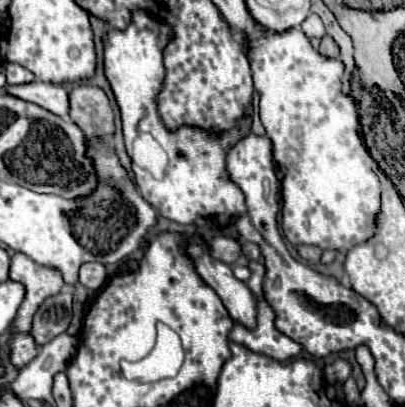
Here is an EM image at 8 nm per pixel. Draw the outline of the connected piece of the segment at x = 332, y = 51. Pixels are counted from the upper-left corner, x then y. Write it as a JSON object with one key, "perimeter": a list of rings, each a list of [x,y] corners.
{"perimeter":[[[323,36],[321,38],[321,48],[319,48],[319,52],[323,54],[323,56],[327,56],[327,58],[337,58],[339,56],[339,46],[335,44],[335,40],[331,38],[331,36]]]}

